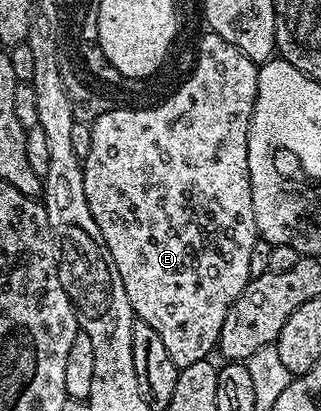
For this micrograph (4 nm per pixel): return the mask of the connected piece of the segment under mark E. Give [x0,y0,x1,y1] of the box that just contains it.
[82,30,258,369]

